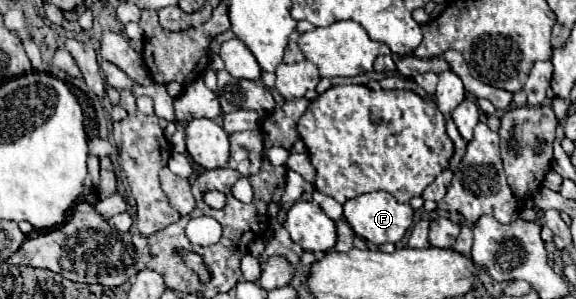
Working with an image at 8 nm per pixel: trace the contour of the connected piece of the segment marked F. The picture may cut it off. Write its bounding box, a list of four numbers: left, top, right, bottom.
[344,191,414,245]

